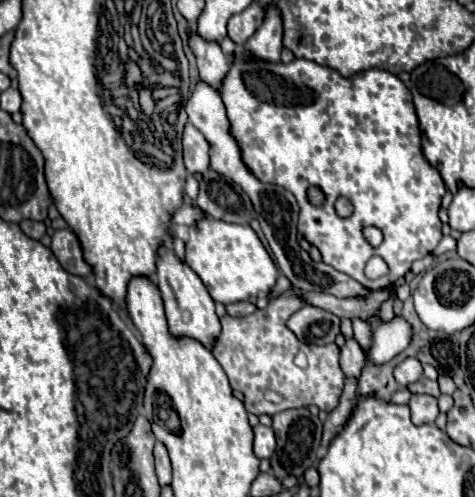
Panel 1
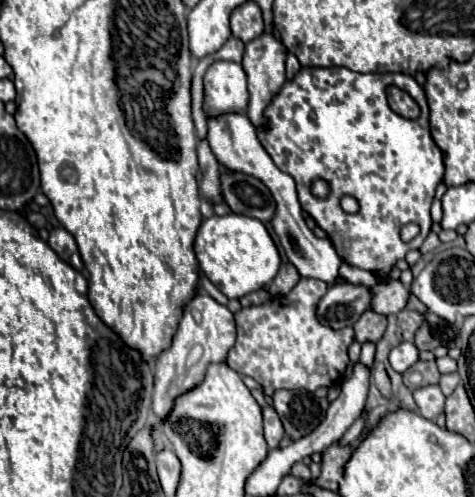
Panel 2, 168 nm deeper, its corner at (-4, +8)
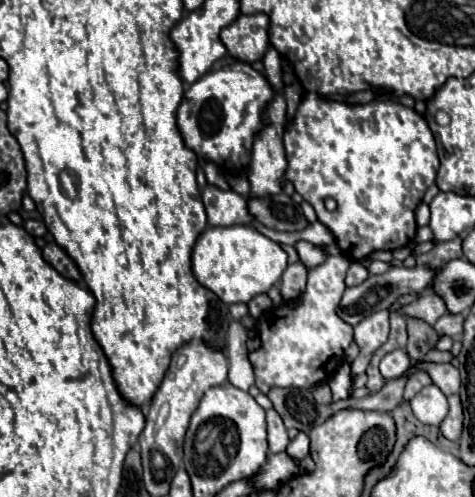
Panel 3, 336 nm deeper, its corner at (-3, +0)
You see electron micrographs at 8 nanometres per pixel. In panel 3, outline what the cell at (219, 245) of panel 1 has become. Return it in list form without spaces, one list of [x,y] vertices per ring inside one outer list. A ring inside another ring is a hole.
[[[235,224],[235,226],[209,226],[193,248],[193,274],[195,278],[215,292],[225,304],[247,304],[257,294],[267,292],[275,286],[287,266],[287,254],[283,248],[257,232],[251,226]]]

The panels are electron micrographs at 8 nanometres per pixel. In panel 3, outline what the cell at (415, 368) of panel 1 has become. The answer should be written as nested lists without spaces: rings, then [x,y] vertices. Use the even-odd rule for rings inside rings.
[[[393,350],[381,360],[379,370],[387,380],[393,380],[393,378],[399,378],[401,374],[405,374],[409,370],[409,364],[411,362],[409,362],[409,356],[405,350]]]

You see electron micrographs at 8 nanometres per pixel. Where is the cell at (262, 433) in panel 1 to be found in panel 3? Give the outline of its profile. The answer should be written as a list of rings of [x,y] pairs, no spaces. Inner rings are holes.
[[[273,408],[267,410],[267,432],[269,432],[269,452],[273,454],[283,452],[289,444],[289,436],[287,436],[287,428],[283,426],[283,420]]]

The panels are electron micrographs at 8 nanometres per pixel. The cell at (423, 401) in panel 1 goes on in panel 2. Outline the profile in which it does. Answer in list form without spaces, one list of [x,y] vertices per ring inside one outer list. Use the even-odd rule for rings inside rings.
[[[430,384],[414,390],[414,400],[420,416],[428,420],[436,420],[436,416],[444,412],[444,394],[438,384]]]

